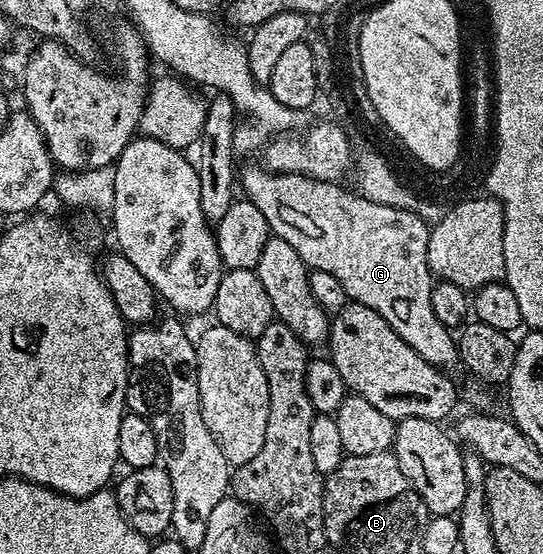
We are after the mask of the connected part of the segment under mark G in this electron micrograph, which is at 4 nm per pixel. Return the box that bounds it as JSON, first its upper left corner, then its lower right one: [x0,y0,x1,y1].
[242,164,460,370]

